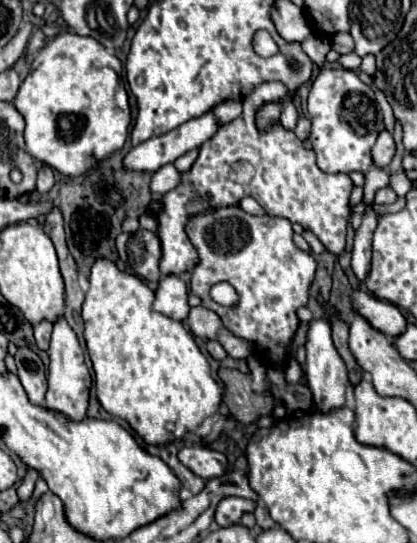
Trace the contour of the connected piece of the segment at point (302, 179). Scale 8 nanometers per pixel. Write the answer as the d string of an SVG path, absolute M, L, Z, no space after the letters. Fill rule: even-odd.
M263 82L259 84L245 100L243 100L243 112L239 118L231 120L229 124L223 124L219 128L219 132L209 138L201 148L199 148L199 156L193 162L189 172L181 174L181 184L173 190L169 190L167 194L161 196L161 210L153 214L159 230L157 236L161 240L161 274L183 274L189 272L199 256L193 248L193 244L189 242L187 234L185 234L185 226L191 218L191 214L203 214L207 210L219 210L219 208L229 208L229 206L237 206L241 198L251 196L255 198L271 216L281 216L287 218L291 222L299 222L303 228L313 230L313 234L325 244L325 248L331 254L341 254L345 248L345 232L347 232L347 218L351 214L351 206L349 206L349 194L353 190L353 182L347 174L327 174L321 172L315 164L315 152L313 150L305 150L301 140L287 128L283 128L279 122L271 124L267 130L259 130L255 124L255 114L257 110L269 102L269 100L285 100L289 94L287 86L283 82Z

